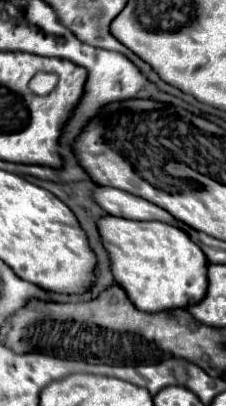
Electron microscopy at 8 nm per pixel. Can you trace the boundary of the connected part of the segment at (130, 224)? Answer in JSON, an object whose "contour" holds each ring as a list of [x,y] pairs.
{"contour":[[[99,217],[97,231],[111,259],[115,283],[127,293],[129,301],[147,313],[185,307],[197,303],[207,289],[207,259],[181,229],[159,221],[129,221],[119,217]]]}

